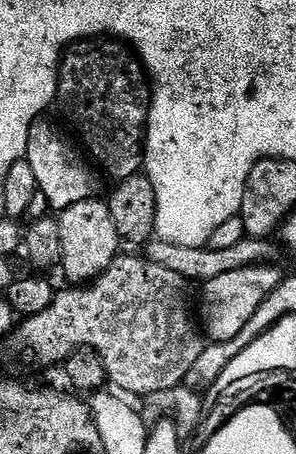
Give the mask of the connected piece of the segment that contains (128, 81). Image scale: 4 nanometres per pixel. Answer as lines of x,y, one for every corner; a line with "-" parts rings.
86,38
84,42
74,42
68,50
65,51
61,65
57,72
57,96
55,99
56,109
61,109
61,114
65,117
65,122
71,129
77,133
76,141
80,143
82,147
86,146
91,153
97,157
97,162
106,170
107,173
113,177
113,180
120,180
123,178
129,178
132,174
142,173
145,164
145,130
149,126
149,100
151,97
151,83
145,73
144,66
141,65
140,58
133,53
130,47
126,46
124,42
120,40
114,40
112,38

